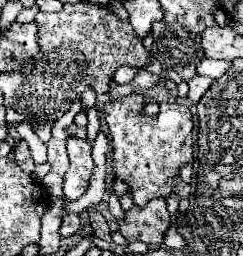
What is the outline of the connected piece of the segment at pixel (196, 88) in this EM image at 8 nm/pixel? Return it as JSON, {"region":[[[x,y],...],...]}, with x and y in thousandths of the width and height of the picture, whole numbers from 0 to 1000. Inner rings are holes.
{"region":[[[807,293],[798,309],[782,309],[782,316],[774,316],[774,332],[782,332],[774,387],[782,387],[790,402],[815,402],[815,395],[823,395],[823,379],[831,379],[831,371],[856,355],[856,340],[872,332],[872,309],[864,309],[864,301]]]}

